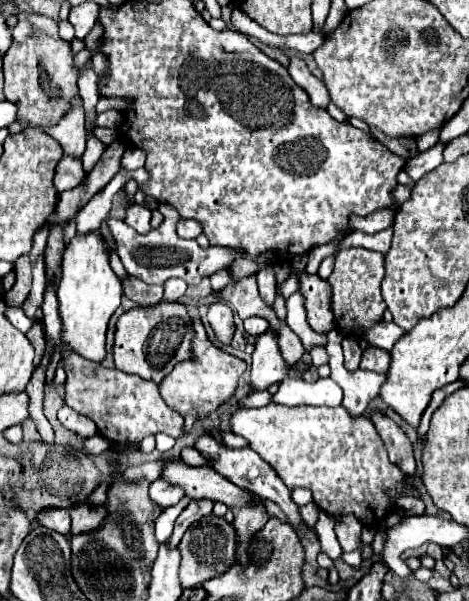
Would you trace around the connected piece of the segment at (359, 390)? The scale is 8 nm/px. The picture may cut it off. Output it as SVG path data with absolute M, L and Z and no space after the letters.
M335 328L327 334L327 346L325 348L329 352L331 378L341 386L341 390L345 394L343 396L343 406L353 416L361 416L365 412L367 404L379 394L387 374L377 374L377 372L367 372L367 370L349 372L343 366L341 340L343 340L343 332L339 332L339 328Z

